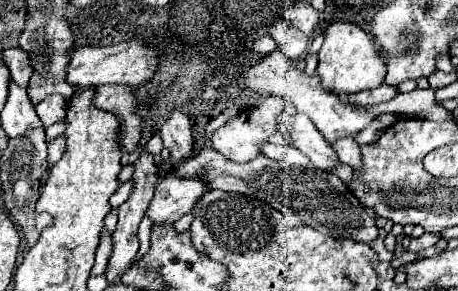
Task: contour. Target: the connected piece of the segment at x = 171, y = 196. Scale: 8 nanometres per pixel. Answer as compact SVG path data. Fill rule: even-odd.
M166 177L156 185L156 193L148 205L148 215L154 223L176 223L184 213L192 211L200 195L204 195L208 185L196 181L196 177Z

